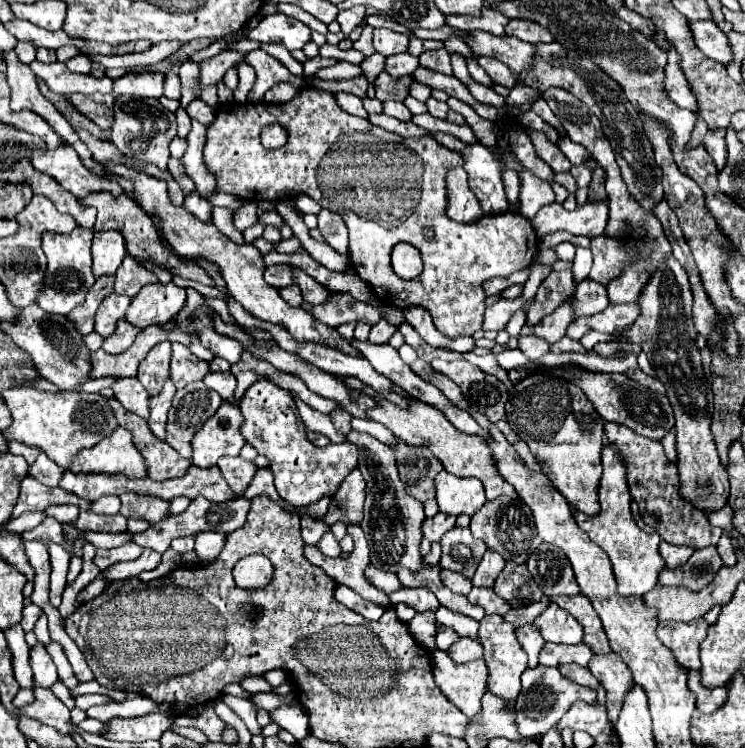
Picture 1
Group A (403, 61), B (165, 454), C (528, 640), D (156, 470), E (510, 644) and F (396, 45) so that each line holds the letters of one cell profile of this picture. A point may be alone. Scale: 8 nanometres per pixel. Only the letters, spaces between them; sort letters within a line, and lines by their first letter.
A
B D
C
E
F

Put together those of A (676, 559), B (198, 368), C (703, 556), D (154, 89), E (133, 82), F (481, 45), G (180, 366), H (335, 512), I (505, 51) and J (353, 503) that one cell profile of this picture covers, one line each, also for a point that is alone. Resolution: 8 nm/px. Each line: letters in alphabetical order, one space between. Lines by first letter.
A
B G
C
D E
F I
H J

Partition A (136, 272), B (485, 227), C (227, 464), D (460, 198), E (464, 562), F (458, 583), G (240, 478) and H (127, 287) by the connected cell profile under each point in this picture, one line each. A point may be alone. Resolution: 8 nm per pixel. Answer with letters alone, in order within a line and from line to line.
A H
B
C G
D
E
F

